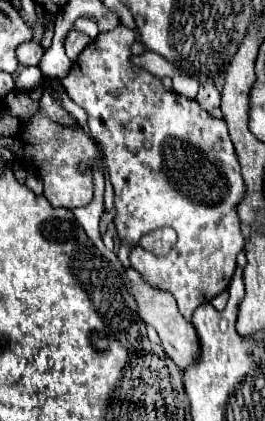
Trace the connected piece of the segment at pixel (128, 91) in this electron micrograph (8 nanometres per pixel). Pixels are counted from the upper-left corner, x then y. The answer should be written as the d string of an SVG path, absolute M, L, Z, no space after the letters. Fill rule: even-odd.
M118 24L112 32L98 34L78 56L70 74L60 82L66 94L86 110L90 134L106 154L108 176L114 188L114 228L120 244L130 248L130 266L156 288L170 292L178 302L180 314L190 320L200 304L210 302L230 286L236 256L244 250L244 238L236 216L236 204L242 200L244 182L226 122L212 118L196 100L164 90L162 82L148 72L132 72L128 58L132 56L130 44L134 40L136 32L124 24ZM162 226L170 226L178 234L176 246L164 258L138 246L144 234Z

